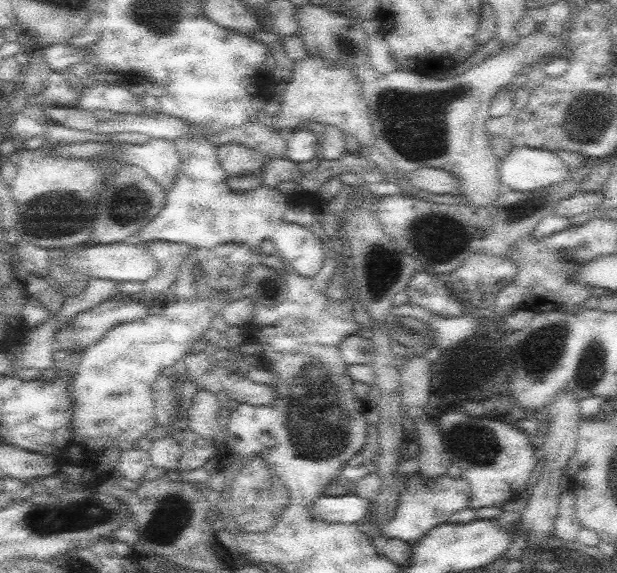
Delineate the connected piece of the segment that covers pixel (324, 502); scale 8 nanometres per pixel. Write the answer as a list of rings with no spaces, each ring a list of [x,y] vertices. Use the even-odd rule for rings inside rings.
[[[342,495],[342,497],[318,497],[310,505],[310,515],[316,521],[328,521],[338,525],[360,523],[370,513],[372,503],[358,495]]]

